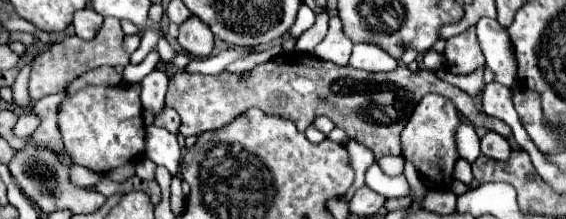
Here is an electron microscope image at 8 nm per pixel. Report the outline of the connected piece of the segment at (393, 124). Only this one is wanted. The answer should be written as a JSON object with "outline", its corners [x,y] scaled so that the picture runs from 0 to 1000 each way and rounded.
{"outline":[[[500,242],[472,288],[454,297],[440,324],[436,361],[426,361],[426,333],[387,333],[387,342],[355,342],[355,333],[309,333],[299,361],[295,479],[320,525],[320,616],[337,626],[359,598],[387,589],[412,553],[422,516],[433,516],[443,489],[458,489],[475,525],[493,525],[514,543],[528,598],[539,598],[560,525],[578,525],[599,589],[613,607],[617,635],[634,644],[663,699],[663,726],[684,708],[708,708],[705,607],[730,516],[740,452],[754,425],[772,425],[804,470],[814,525],[822,525],[836,571],[860,580],[864,598],[885,607],[889,626],[903,616],[903,589],[892,562],[843,507],[839,461],[804,406],[790,370],[779,370],[765,324],[723,324],[719,306],[701,306],[691,333],[652,333],[634,324],[617,297],[595,306],[581,279],[542,242]]]}

